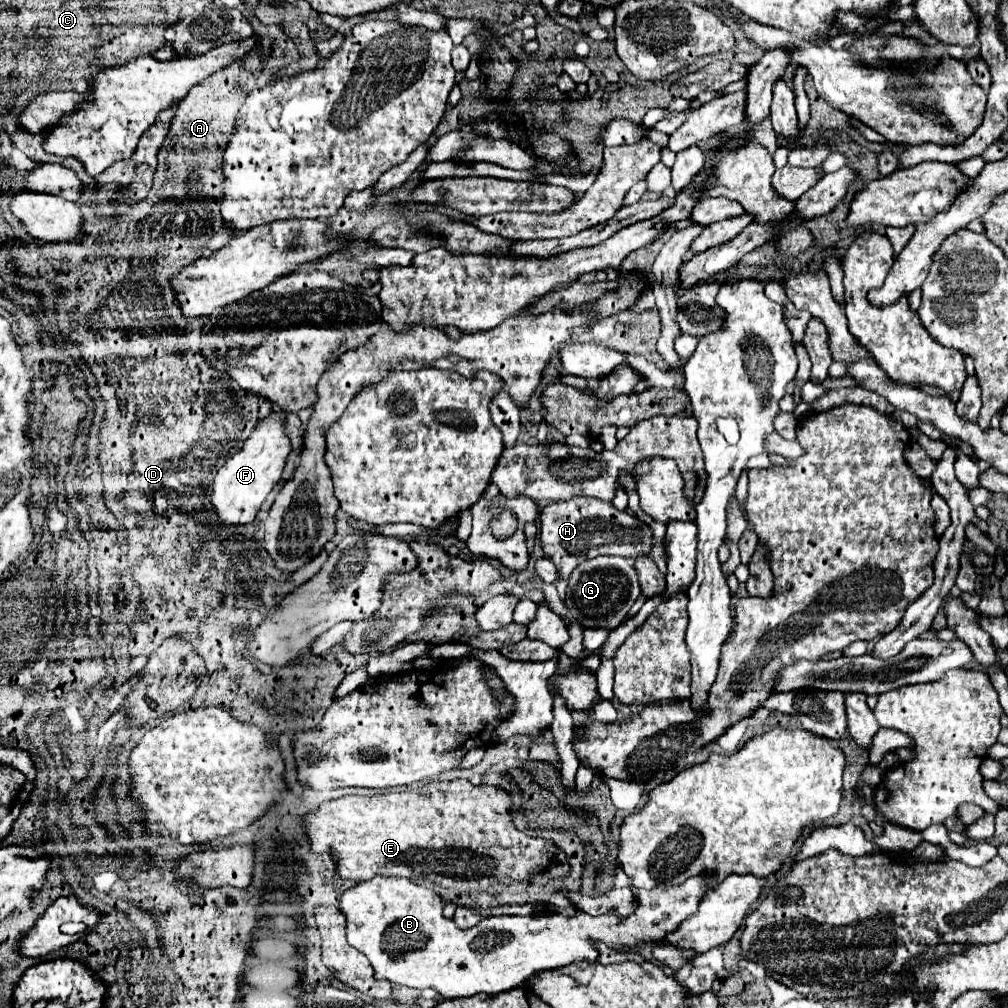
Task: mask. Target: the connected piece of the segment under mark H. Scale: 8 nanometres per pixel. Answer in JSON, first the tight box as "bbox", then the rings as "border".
{"bbox":[540,495,654,579],"border":[[[580,495],[568,501],[548,503],[540,511],[540,545],[546,557],[554,561],[558,579],[568,579],[582,561],[598,555],[618,555],[630,559],[648,555],[654,547],[654,535],[646,523],[618,511],[612,503]]]}

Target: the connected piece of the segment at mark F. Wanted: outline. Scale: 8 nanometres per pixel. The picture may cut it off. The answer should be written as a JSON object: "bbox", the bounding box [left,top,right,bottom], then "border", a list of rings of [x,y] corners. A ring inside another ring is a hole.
{"bbox":[212,409,290,525],"border":[[[274,409],[264,421],[258,421],[252,435],[244,441],[244,447],[230,457],[216,473],[212,485],[212,509],[218,517],[220,525],[248,525],[256,519],[264,499],[272,491],[272,487],[280,481],[284,461],[290,453],[290,439],[284,435],[286,413]]]}

